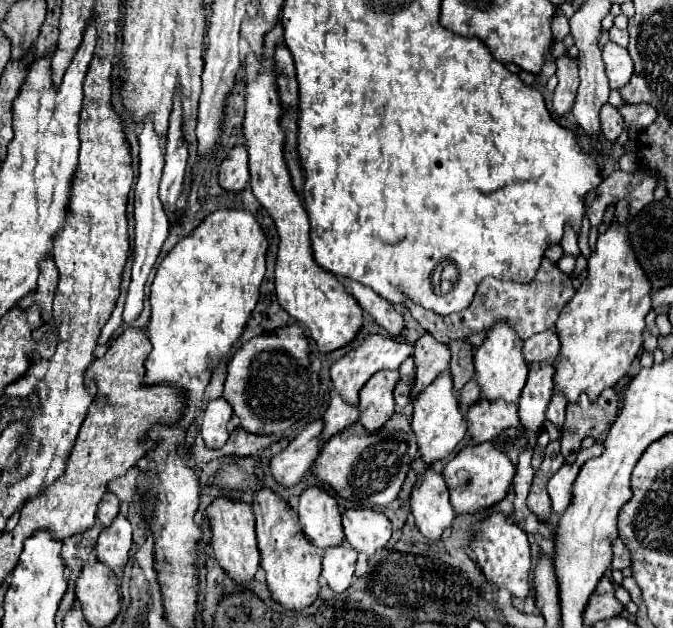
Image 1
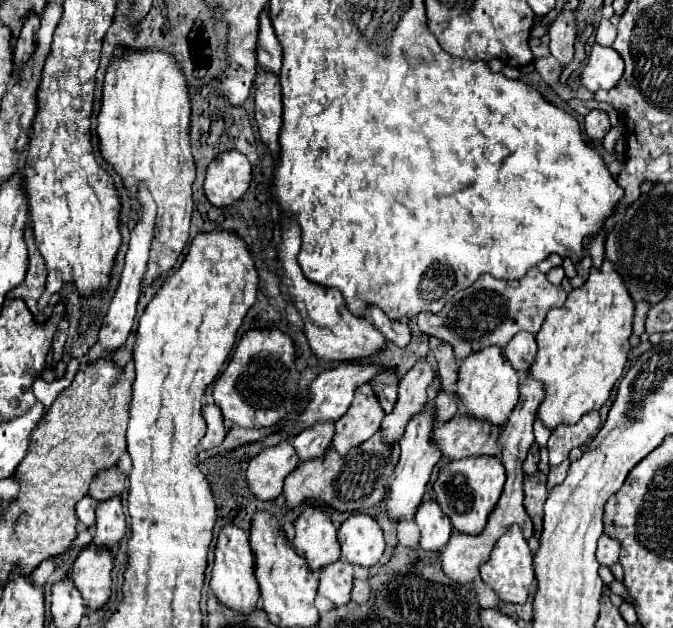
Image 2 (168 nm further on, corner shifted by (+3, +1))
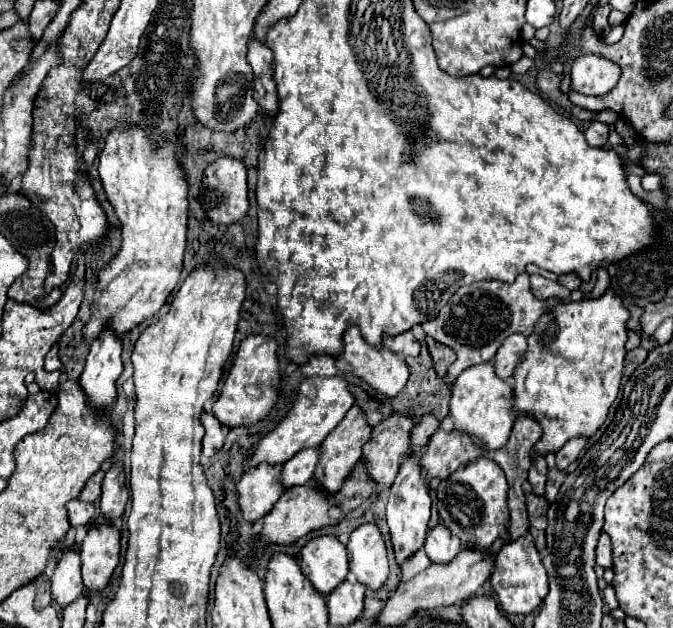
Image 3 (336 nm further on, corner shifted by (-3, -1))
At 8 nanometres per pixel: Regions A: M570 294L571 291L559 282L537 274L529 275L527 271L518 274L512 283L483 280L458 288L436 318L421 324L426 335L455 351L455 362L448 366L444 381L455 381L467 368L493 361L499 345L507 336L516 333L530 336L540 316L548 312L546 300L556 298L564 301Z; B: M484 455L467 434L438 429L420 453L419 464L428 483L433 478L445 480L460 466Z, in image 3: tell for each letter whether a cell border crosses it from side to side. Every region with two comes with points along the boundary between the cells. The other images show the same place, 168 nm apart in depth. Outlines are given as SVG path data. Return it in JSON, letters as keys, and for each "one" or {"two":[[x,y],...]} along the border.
{"A":{"two":[[530,275],[529,286],[531,292],[538,299],[545,301]]},"B":"one"}

